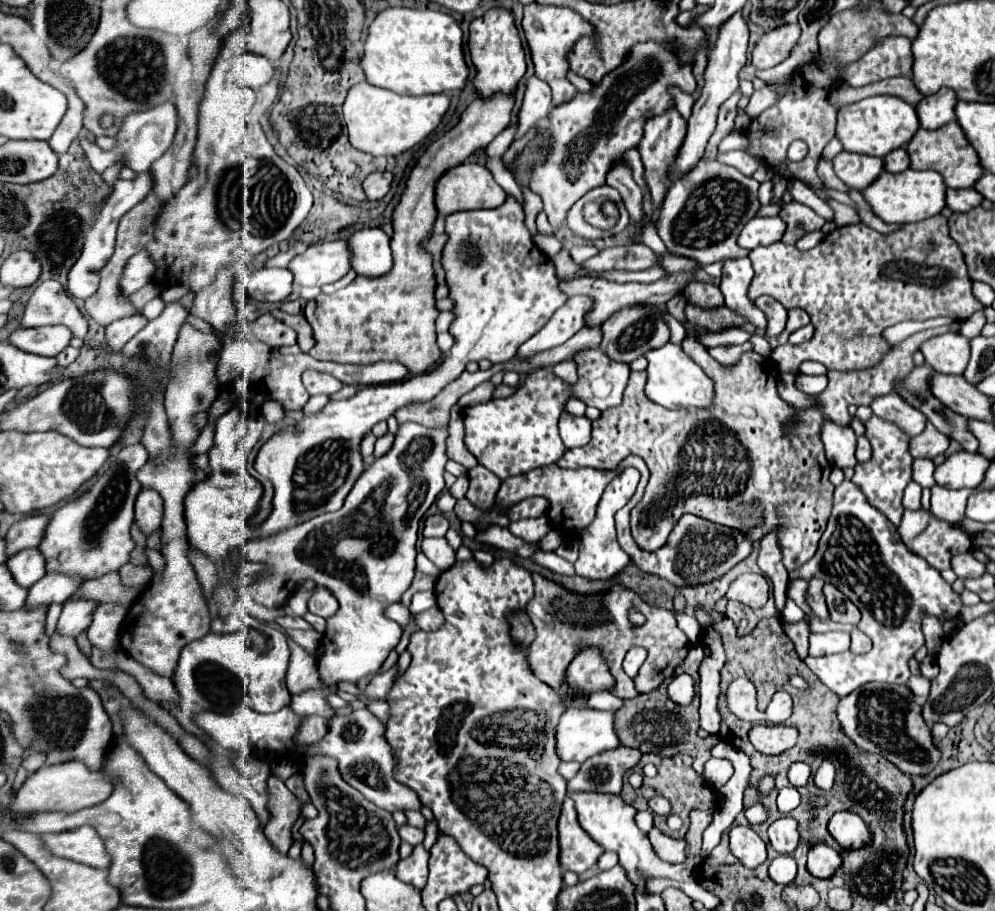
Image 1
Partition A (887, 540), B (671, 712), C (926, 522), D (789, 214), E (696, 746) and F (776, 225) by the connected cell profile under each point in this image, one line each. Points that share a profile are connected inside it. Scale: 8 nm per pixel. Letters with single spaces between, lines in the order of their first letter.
A
B E
C
D
F

